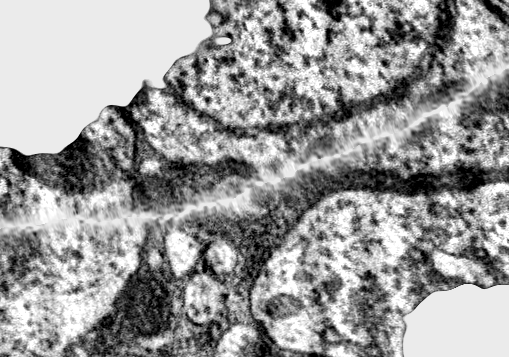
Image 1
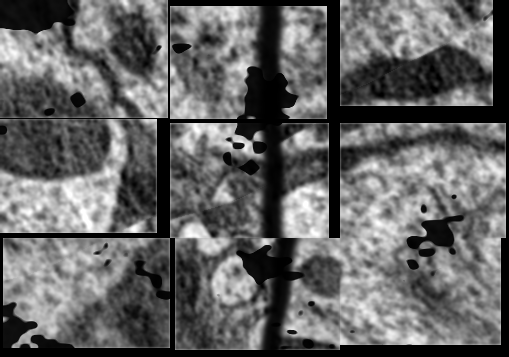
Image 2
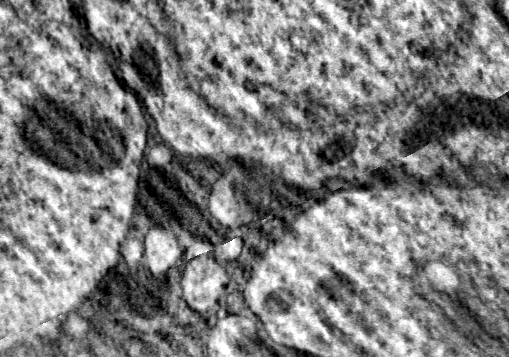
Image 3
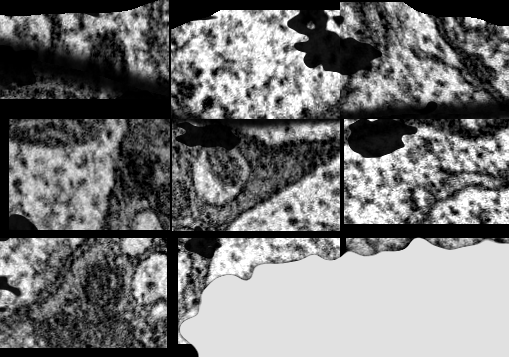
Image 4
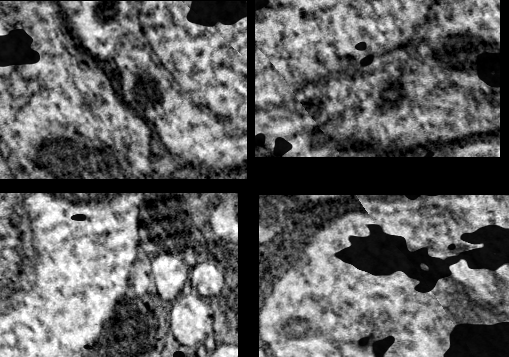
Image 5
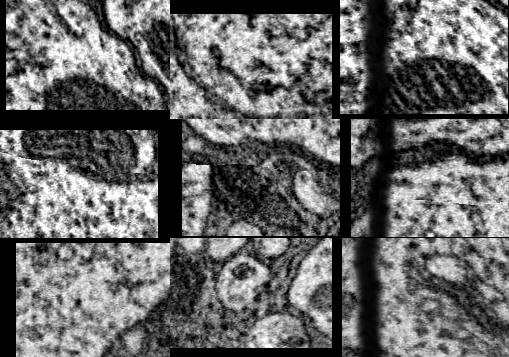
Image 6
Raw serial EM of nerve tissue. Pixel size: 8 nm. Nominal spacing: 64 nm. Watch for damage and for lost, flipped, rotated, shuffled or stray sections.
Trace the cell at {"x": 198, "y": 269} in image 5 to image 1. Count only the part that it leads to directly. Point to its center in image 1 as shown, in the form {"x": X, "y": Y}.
{"x": 222, "y": 255}

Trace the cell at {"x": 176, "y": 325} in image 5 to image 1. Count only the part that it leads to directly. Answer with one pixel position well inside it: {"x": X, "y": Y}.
{"x": 204, "y": 298}

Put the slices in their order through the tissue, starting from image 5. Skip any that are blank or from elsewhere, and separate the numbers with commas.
5, 1, 3, 6, 2, 4

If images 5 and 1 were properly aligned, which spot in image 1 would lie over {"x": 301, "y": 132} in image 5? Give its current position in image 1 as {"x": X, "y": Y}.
{"x": 288, "y": 159}

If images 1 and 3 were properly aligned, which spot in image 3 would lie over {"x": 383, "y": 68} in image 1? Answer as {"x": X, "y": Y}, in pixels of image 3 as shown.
{"x": 401, "y": 81}

